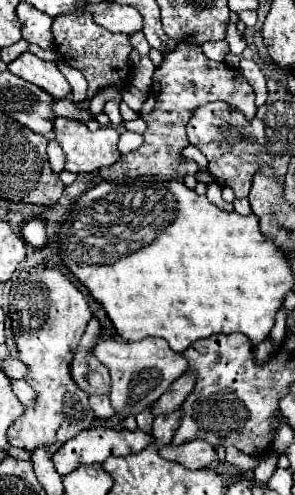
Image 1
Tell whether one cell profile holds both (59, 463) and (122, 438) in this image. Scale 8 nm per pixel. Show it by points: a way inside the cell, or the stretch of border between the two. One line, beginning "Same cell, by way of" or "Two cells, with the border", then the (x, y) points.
Same cell, by way of (67, 454), (70, 444), (85, 443)

